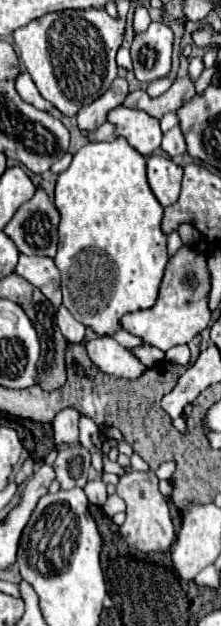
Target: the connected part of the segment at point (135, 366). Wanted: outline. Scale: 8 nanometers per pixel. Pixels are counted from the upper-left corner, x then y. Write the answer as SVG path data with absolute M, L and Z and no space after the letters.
M112 337L90 341L86 345L86 351L88 351L90 361L108 375L136 379L146 369L128 349L118 345Z

